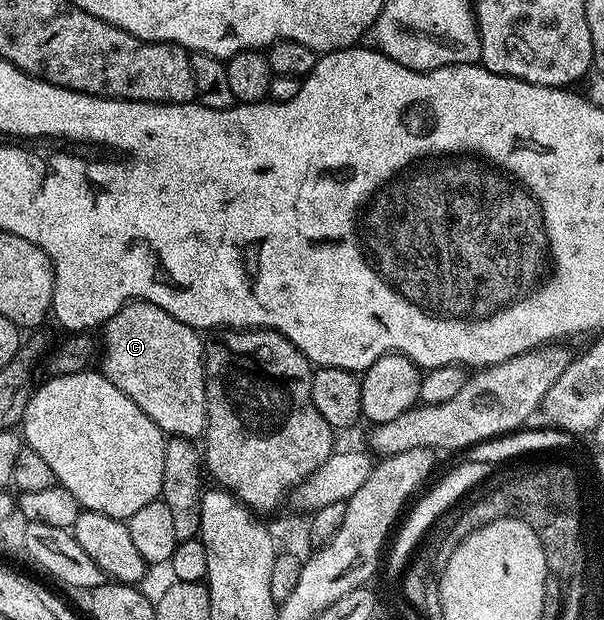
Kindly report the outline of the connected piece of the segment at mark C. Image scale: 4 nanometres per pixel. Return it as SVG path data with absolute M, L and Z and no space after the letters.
M137 300L129 302L111 320L104 323L102 333L105 336L105 344L102 344L102 373L118 389L126 392L126 396L130 396L130 400L134 400L134 404L138 404L138 408L142 408L142 412L146 412L146 416L154 420L154 424L165 436L199 439L208 428L208 405L204 374L205 339L198 331L182 324L182 320L174 320L170 312L149 302Z

